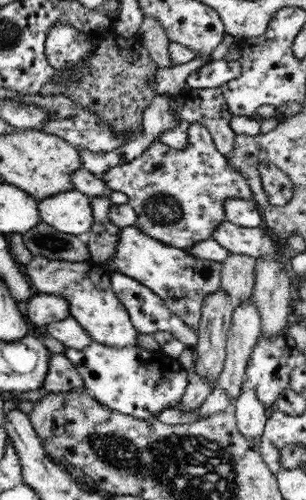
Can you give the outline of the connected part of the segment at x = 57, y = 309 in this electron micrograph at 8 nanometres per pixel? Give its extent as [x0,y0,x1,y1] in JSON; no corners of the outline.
[25,294,71,328]

